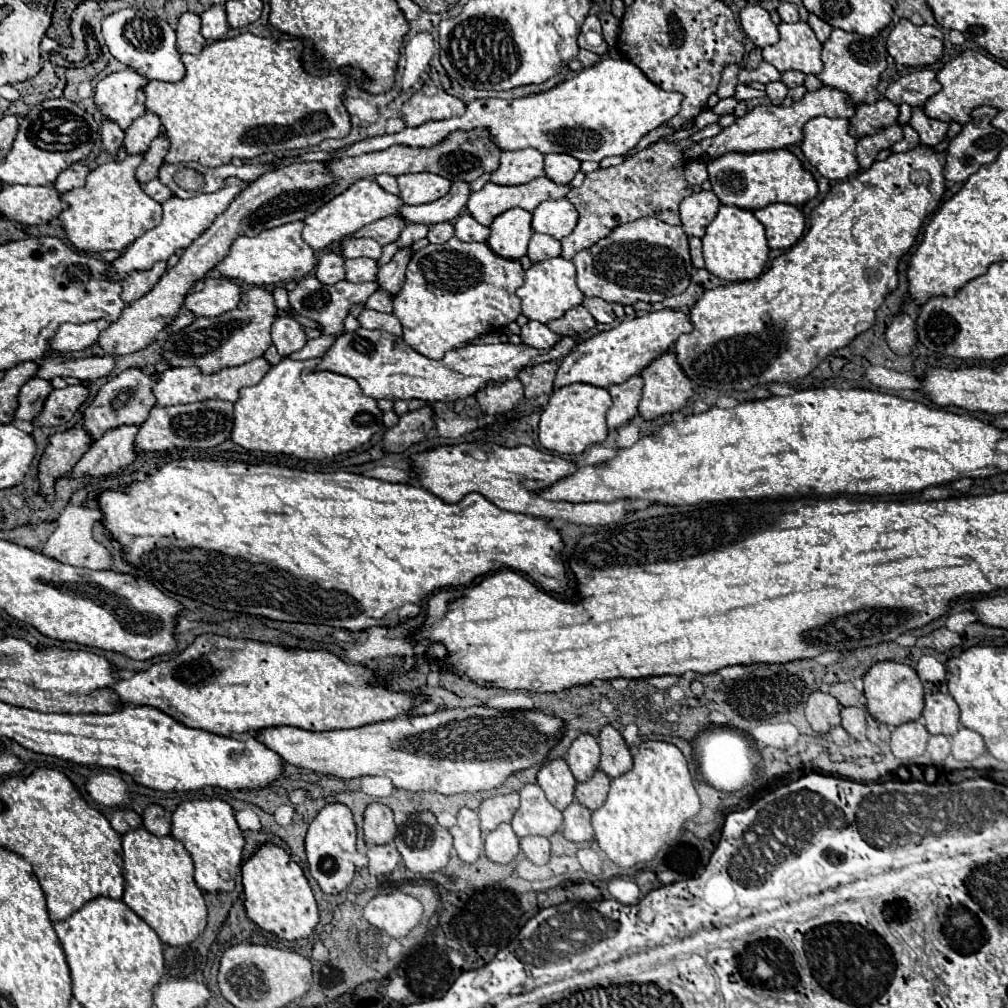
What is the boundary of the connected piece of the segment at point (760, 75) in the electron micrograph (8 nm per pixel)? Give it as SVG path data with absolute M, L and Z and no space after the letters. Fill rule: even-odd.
M763 61L757 69L749 71L749 69L741 69L739 71L743 77L741 81L743 83L751 83L751 81L759 81L759 83L771 83L771 81L779 81L781 79L781 73L767 61Z

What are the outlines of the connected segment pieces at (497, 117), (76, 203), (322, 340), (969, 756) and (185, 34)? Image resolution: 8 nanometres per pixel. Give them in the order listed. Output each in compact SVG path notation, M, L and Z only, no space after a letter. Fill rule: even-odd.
M605 57L593 67L575 73L573 77L565 79L549 91L519 99L475 99L467 105L467 111L461 117L427 121L425 125L415 129L405 127L395 135L369 137L339 151L333 151L329 161L337 161L349 155L383 151L391 145L433 147L455 131L471 129L487 129L491 141L501 151L533 147L543 155L569 153L579 161L601 161L609 155L625 155L641 141L641 137L677 115L681 101L683 95L659 89L633 63L625 59Z
M129 155L125 161L107 161L87 175L87 183L61 195L69 207L59 213L69 243L83 253L121 251L133 239L161 223L161 205L143 195L141 183L135 179L135 169L143 155Z
M321 335L317 339L307 341L307 345L301 351L295 351L289 355L289 359L297 359L297 361L305 361L305 359L313 359L313 357L321 357L323 351L327 351L327 347L331 347L331 343L335 341L337 335Z
M961 727L959 733L951 739L951 755L959 761L973 761L985 753L983 737L971 729Z
M183 13L177 25L177 51L199 53L205 47L203 35L199 35L199 15Z

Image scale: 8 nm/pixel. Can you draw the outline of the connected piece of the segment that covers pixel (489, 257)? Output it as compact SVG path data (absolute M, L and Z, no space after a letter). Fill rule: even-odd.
M451 237L411 257L405 285L393 299L393 313L403 325L403 339L409 347L429 359L443 359L447 351L467 347L469 341L515 321L521 313L515 291L523 281L525 271L519 261L495 255L487 243L463 243Z

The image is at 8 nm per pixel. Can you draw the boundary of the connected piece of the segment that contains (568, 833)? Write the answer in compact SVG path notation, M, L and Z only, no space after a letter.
M573 801L563 811L563 827L561 833L565 839L573 843L589 843L593 841L593 827L591 827L591 811L583 807L579 801Z

